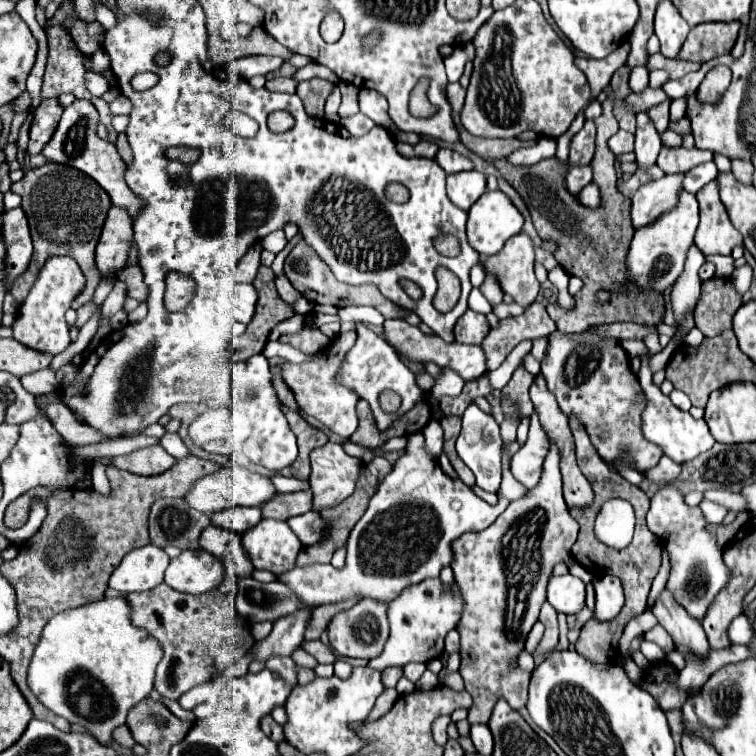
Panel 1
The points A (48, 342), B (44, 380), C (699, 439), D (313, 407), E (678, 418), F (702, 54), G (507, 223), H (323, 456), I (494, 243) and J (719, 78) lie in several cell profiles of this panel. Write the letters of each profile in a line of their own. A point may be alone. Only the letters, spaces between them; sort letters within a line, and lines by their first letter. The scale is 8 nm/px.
A
B
C E
D
F
G I
H
J

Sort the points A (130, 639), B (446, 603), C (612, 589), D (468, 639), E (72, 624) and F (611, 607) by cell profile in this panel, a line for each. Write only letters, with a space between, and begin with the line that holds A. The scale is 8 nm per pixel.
A E
B
C F
D

